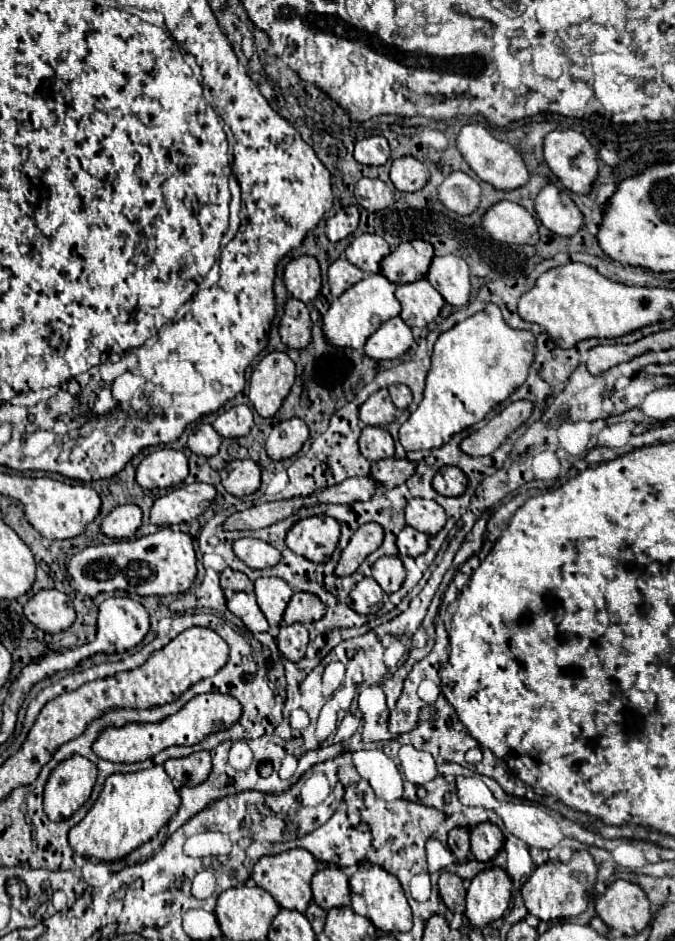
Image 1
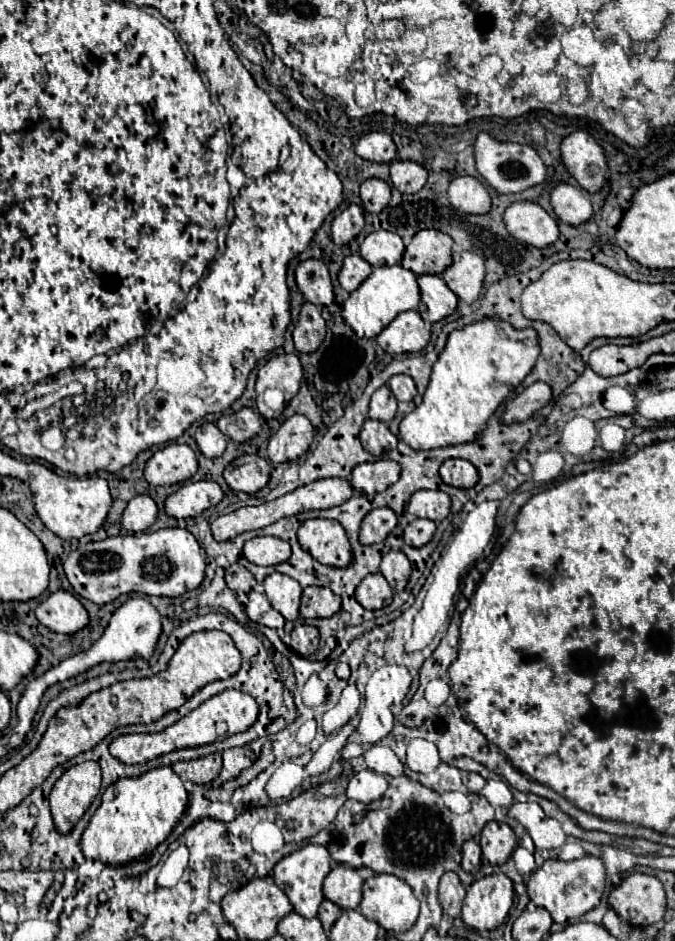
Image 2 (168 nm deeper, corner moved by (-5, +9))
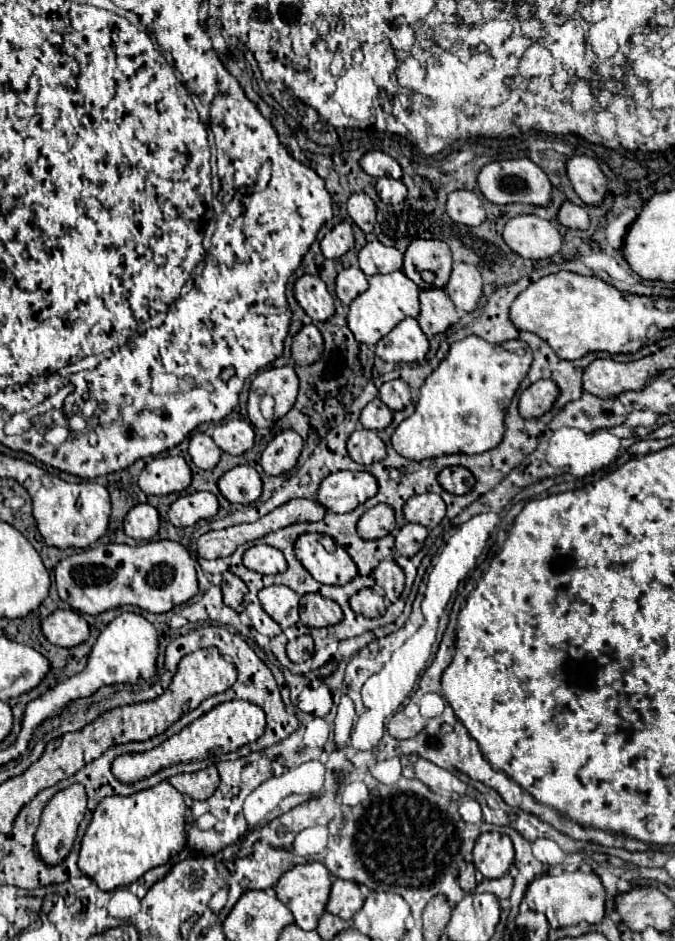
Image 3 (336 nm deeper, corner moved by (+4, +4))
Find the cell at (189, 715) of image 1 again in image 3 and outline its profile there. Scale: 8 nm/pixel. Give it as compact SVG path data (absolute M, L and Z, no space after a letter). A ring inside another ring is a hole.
M250 701L220 703L220 705L212 707L208 713L204 713L202 717L198 717L196 721L192 721L190 725L186 725L180 733L176 733L170 739L166 739L164 743L160 743L158 747L144 751L144 753L118 755L112 761L112 773L122 783L134 783L134 781L154 775L158 769L170 767L180 761L188 763L188 761L198 761L198 759L204 759L210 755L224 755L224 753L236 751L238 747L256 741L264 733L264 727L266 727L266 717L258 705L254 705Z

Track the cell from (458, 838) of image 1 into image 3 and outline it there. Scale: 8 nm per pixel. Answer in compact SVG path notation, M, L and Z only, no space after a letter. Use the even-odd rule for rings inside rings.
M466 863L466 867L460 871L458 883L460 883L460 887L462 887L466 893L474 891L474 887L476 887L478 881L476 881L476 869L474 869L472 863Z

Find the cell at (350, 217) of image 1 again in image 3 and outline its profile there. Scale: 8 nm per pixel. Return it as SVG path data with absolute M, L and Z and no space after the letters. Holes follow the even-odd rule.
M340 221L332 231L328 231L324 235L324 239L320 241L322 253L328 259L338 259L342 257L348 249L354 247L354 233L352 233L352 225L350 221Z

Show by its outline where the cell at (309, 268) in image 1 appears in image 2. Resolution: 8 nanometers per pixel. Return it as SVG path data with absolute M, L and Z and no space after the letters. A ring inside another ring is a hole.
M305 260L295 270L295 280L307 302L329 306L335 298L327 266L321 260Z

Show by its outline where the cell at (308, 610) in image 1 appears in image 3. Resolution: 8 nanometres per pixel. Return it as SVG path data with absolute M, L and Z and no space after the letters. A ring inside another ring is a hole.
M306 593L300 597L300 621L306 627L328 627L342 619L342 609L336 601L324 599L316 593Z

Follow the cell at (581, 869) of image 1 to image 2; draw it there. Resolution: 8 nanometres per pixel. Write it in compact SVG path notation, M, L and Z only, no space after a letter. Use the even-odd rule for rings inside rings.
M585 856L573 862L547 860L541 868L537 868L531 874L531 880L527 884L529 898L537 906L549 910L553 920L559 924L567 922L569 918L579 918L585 912L597 908L601 902L603 890L605 890L605 866L601 858L595 858L595 856Z

